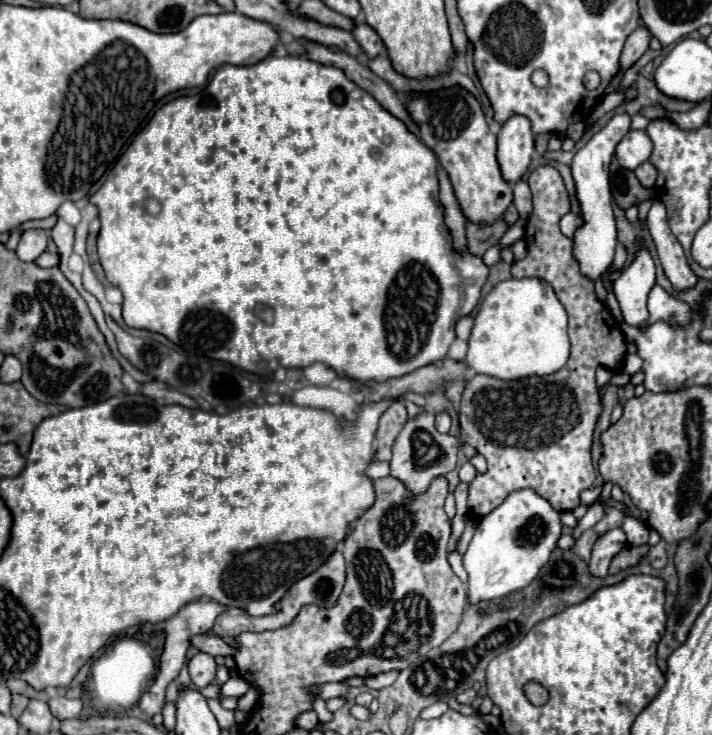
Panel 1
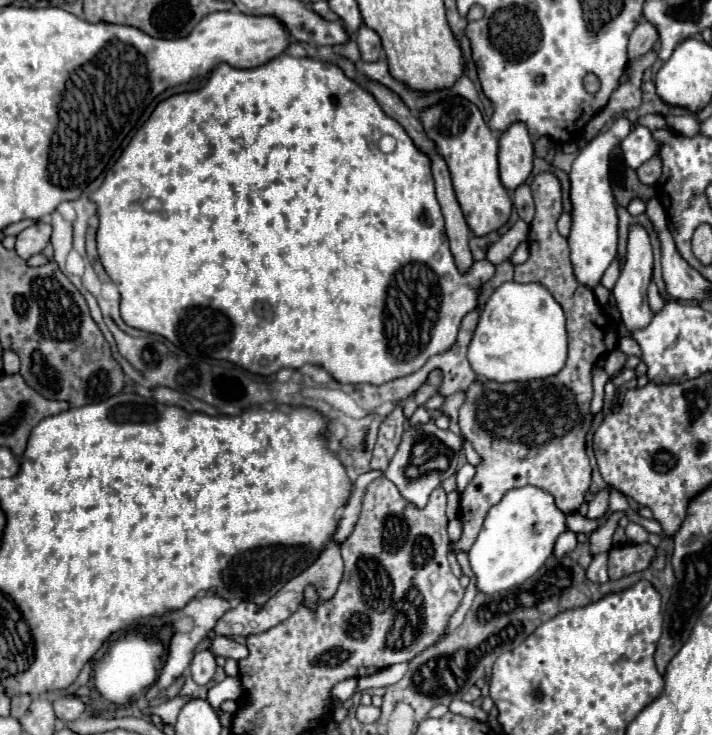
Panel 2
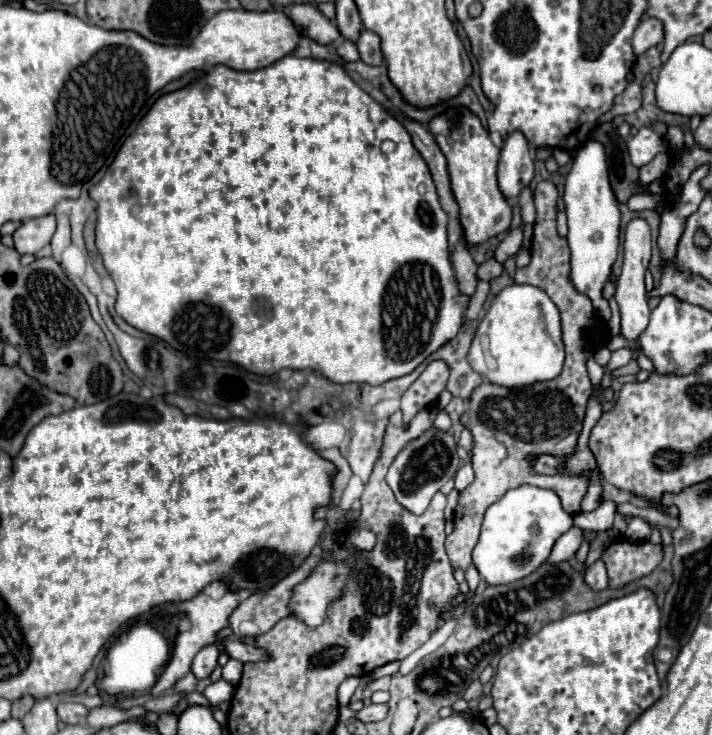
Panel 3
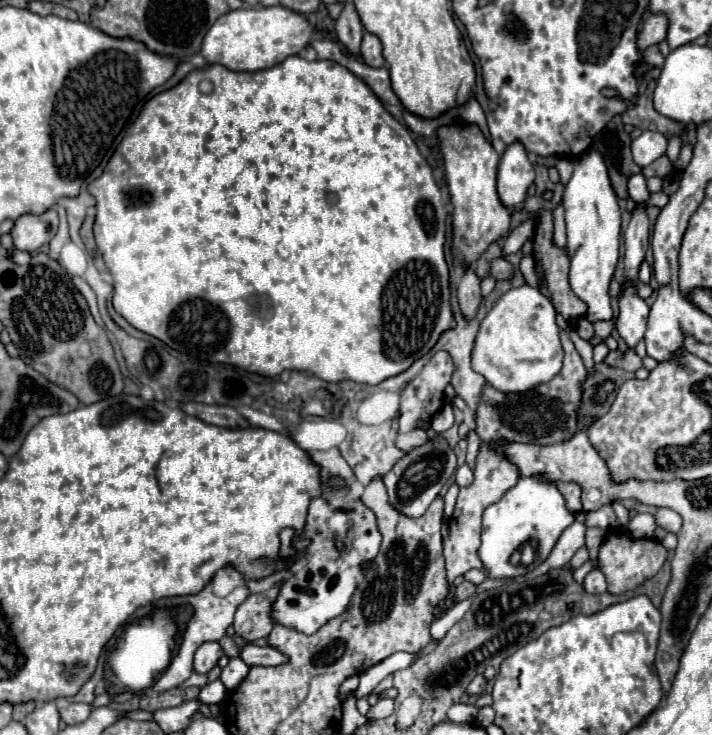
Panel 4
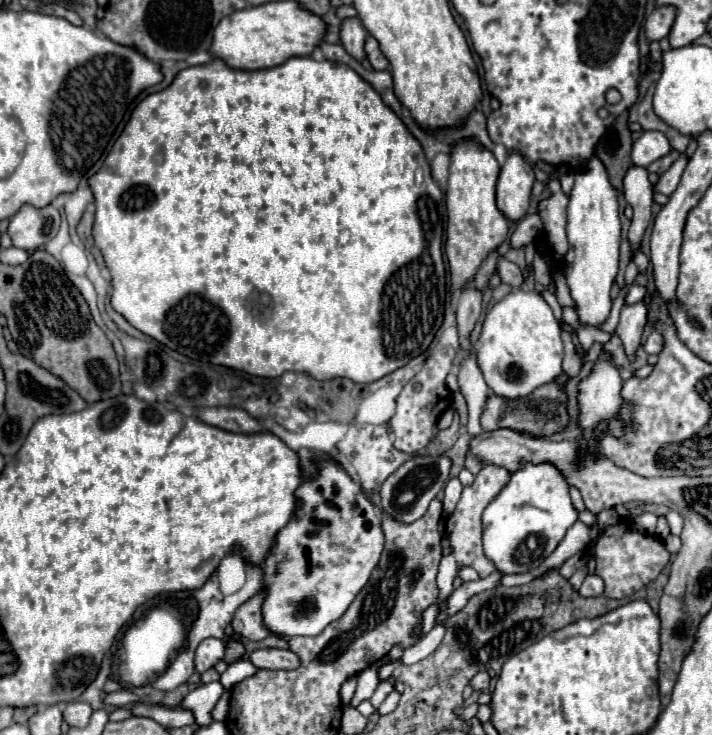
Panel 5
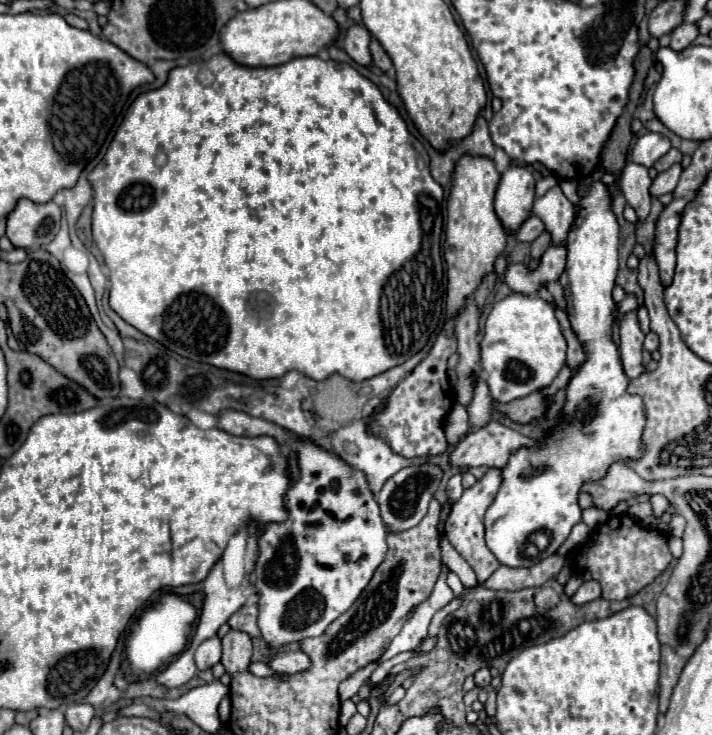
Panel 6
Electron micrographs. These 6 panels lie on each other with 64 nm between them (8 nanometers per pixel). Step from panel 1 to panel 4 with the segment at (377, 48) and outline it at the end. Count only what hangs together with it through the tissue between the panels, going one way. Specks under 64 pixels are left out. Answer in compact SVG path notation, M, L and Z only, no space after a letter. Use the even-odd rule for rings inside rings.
M366 32L364 34L364 40L362 40L362 58L372 68L382 68L384 66L380 40L374 34L370 34L370 32Z

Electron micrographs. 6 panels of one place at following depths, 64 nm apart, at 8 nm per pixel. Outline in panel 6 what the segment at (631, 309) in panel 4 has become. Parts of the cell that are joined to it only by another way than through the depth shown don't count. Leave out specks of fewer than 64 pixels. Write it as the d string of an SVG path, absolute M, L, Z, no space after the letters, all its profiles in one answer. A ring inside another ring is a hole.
M632 310L620 320L620 358L630 380L646 372L646 366L642 364L642 340L644 332L638 326L636 310Z

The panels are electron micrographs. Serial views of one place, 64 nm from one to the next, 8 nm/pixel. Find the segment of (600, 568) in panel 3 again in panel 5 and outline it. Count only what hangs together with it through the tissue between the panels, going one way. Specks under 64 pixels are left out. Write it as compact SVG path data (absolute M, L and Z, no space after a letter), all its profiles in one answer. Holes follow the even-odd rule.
M592 574L592 576L586 576L586 580L584 580L584 584L580 586L578 594L580 594L582 598L592 598L592 596L600 596L602 590L604 590L602 580Z

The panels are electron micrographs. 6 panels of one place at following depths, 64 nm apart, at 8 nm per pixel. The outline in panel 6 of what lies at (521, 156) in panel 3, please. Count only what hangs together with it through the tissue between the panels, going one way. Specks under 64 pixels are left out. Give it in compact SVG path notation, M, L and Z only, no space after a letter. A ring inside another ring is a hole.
M512 164L502 174L494 200L494 210L508 234L516 234L518 228L532 216L532 204L534 176L528 168Z

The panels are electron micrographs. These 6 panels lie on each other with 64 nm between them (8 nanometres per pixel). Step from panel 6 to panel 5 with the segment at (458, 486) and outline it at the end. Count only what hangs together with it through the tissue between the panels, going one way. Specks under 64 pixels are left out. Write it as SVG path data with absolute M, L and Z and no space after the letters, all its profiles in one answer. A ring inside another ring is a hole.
M450 478L446 488L444 488L444 514L450 516L456 508L456 502L460 500L460 494L462 494L462 484L458 478Z

